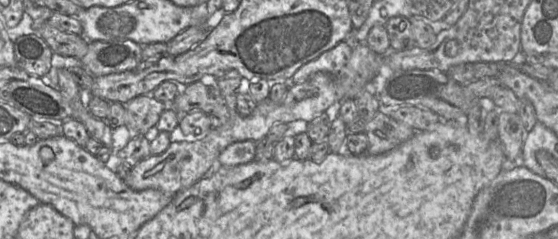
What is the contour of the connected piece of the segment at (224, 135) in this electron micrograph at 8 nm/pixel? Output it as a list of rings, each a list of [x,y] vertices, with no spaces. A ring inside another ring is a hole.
[[[318,72],[311,75],[306,81],[293,84],[281,104],[276,104],[271,101],[270,98],[267,98],[259,102],[252,112],[247,117],[243,117],[239,114],[236,108],[236,92],[223,93],[225,103],[228,107],[230,118],[228,122],[219,128],[212,128],[210,132],[201,140],[194,142],[174,142],[169,145],[165,152],[159,155],[150,155],[146,159],[140,161],[136,166],[134,166],[129,173],[129,175],[124,179],[124,182],[128,187],[135,191],[142,191],[146,189],[156,189],[162,193],[174,197],[176,193],[181,190],[187,189],[199,180],[201,180],[207,173],[212,170],[217,165],[217,159],[220,153],[230,144],[235,142],[241,142],[250,140],[253,142],[258,142],[265,138],[269,130],[275,124],[287,124],[296,120],[304,120],[306,122],[311,122],[316,117],[320,116],[330,107],[338,107],[339,114],[339,105],[344,100],[343,99],[343,85],[340,80],[331,76],[330,74]]]

